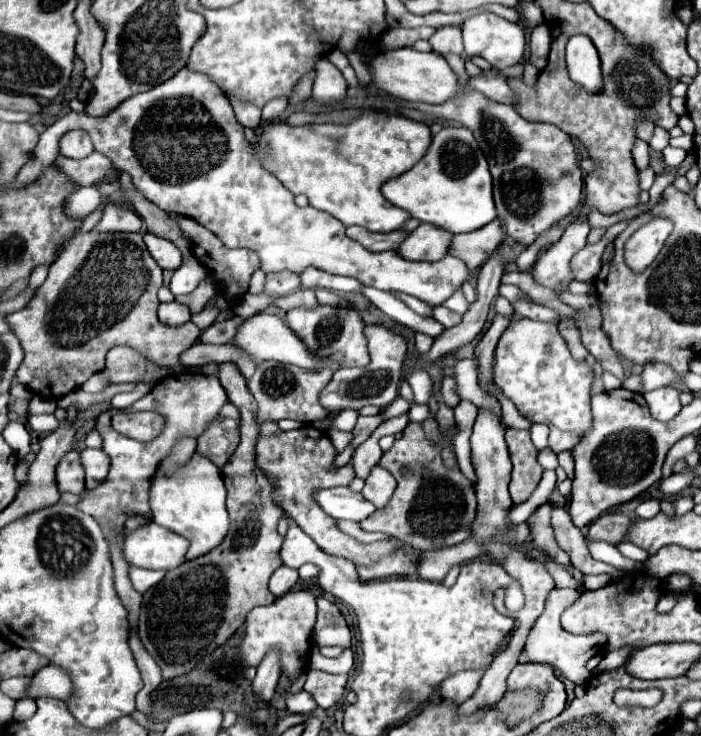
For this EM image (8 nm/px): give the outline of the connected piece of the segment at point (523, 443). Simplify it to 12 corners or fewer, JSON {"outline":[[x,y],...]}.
{"outline":[[507,429],[513,463],[509,493],[523,503],[537,489],[543,467],[529,431]]}

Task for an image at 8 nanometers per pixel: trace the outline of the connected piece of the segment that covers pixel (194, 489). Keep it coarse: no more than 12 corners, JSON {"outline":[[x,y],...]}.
{"outline":[[201,453],[155,471],[155,523],[191,541],[187,559],[227,535],[227,489]]}

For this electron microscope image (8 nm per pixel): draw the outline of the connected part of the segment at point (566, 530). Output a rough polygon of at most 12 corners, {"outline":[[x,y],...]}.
{"outline":[[551,503],[551,527],[559,547],[581,573],[622,571],[595,561],[585,535],[571,523],[565,507]]}

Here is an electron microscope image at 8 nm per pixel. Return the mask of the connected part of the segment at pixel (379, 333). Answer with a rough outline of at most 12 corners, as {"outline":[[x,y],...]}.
{"outline":[[365,325],[371,363],[337,369],[319,393],[331,413],[397,397],[405,337]]}

